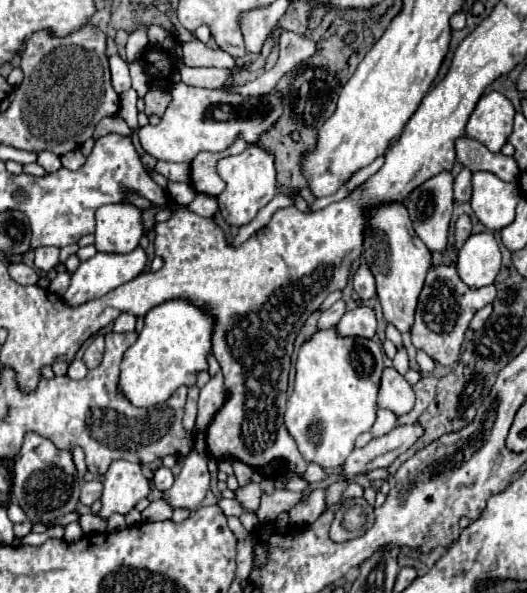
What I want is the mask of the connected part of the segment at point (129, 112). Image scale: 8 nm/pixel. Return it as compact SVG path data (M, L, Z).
M128 89L124 95L120 95L120 111L118 113L126 119L126 123L132 129L138 129L138 121L136 121L136 115L138 115L136 101L138 101L138 95L136 95L134 89Z

